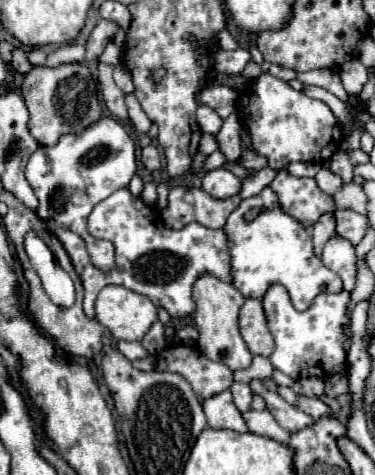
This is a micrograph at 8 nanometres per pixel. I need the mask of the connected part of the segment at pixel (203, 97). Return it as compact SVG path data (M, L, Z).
M208 86L200 94L200 102L214 108L220 118L228 118L236 110L236 94L226 86Z

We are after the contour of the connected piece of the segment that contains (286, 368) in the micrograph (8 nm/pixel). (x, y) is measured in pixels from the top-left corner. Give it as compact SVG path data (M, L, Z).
M270 284L266 294L262 296L262 306L264 306L268 330L272 332L276 342L276 350L270 356L274 368L282 370L294 380L308 378L308 376L318 376L324 380L326 376L338 372L346 360L346 352L342 348L346 336L342 334L340 326L348 322L346 316L348 302L350 302L350 292L346 290L338 294L324 292L314 298L308 310L298 312L294 310L290 296L286 294L286 288L280 284Z

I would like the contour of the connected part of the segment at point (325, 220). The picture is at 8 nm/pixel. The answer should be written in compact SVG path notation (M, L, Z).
M324 214L312 228L312 238L314 238L314 252L316 256L322 254L324 244L334 236L334 216Z

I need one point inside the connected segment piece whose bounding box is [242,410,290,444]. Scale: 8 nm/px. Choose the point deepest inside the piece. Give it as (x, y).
(262, 423)

